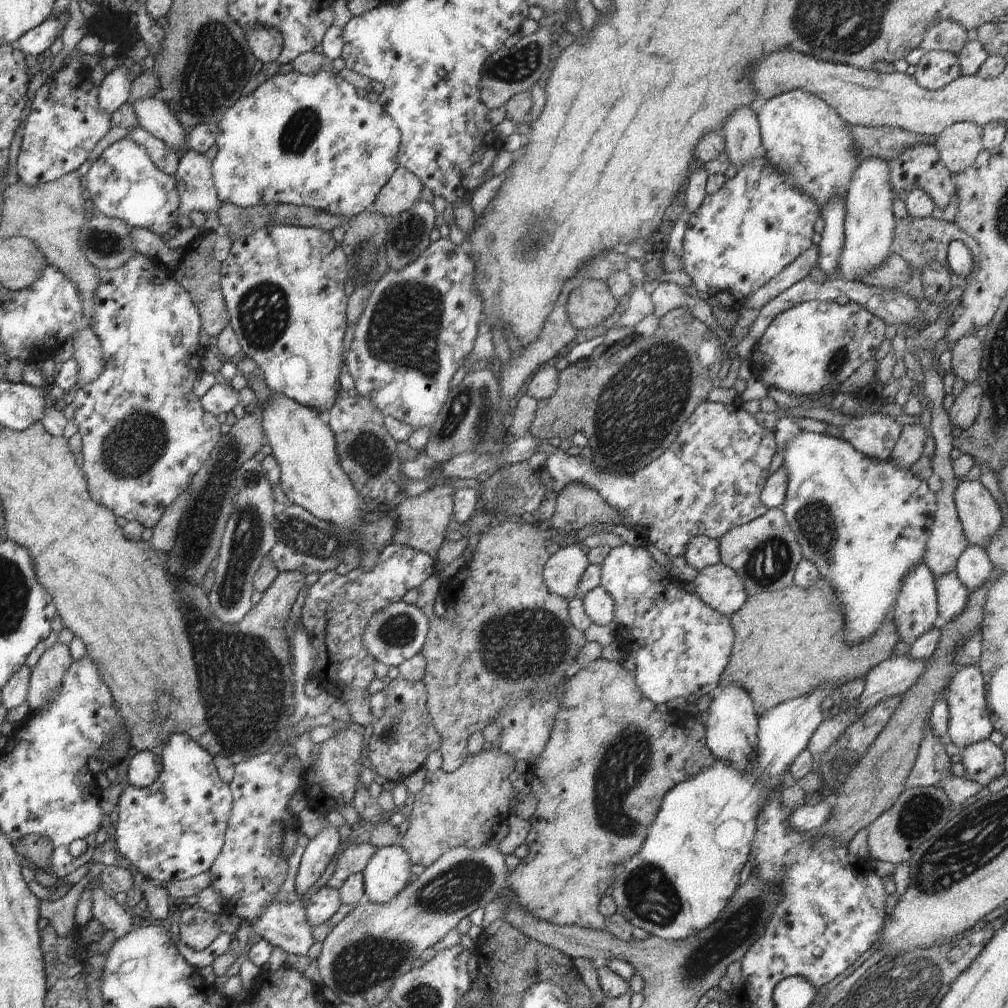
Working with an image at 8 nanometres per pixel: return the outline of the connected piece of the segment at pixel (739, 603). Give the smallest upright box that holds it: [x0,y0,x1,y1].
[693,563,747,617]

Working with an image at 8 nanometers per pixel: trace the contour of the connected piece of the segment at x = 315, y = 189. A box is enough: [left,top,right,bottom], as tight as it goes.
[211,69,401,217]

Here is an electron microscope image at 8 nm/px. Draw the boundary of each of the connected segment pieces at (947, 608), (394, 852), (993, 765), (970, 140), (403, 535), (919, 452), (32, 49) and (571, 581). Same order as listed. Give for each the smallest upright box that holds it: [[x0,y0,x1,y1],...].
[[935,572,969,624],[362,847,411,904],[960,738,1005,788],[935,121,984,174],[389,462,456,558],[888,424,928,469],[15,11,69,59],[543,543,588,598]]

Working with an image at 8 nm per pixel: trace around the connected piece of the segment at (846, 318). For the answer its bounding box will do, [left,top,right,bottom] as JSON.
[751,301,887,396]

